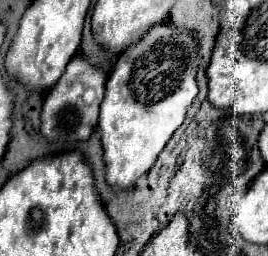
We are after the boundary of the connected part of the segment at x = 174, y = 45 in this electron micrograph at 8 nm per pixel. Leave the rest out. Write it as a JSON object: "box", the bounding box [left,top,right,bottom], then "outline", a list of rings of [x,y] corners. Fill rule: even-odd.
{"box":[99,22,197,188],"outline":[[[171,22],[157,24],[139,40],[139,44],[133,44],[129,50],[125,50],[117,62],[115,68],[107,80],[107,92],[105,100],[101,104],[101,116],[99,116],[99,130],[101,130],[101,142],[103,142],[103,160],[105,160],[105,180],[109,186],[119,188],[131,188],[135,182],[151,170],[155,164],[159,152],[167,144],[167,140],[173,136],[173,132],[183,124],[187,108],[191,106],[193,98],[197,96],[197,40],[191,32],[185,28],[177,28]]]}

